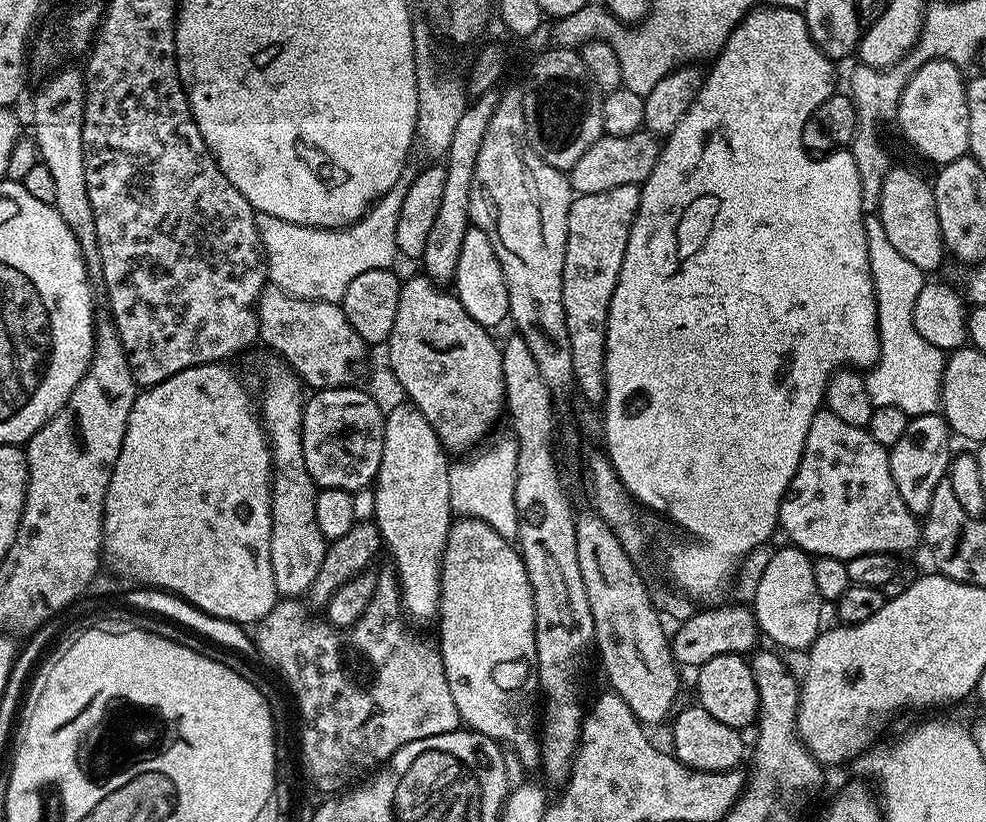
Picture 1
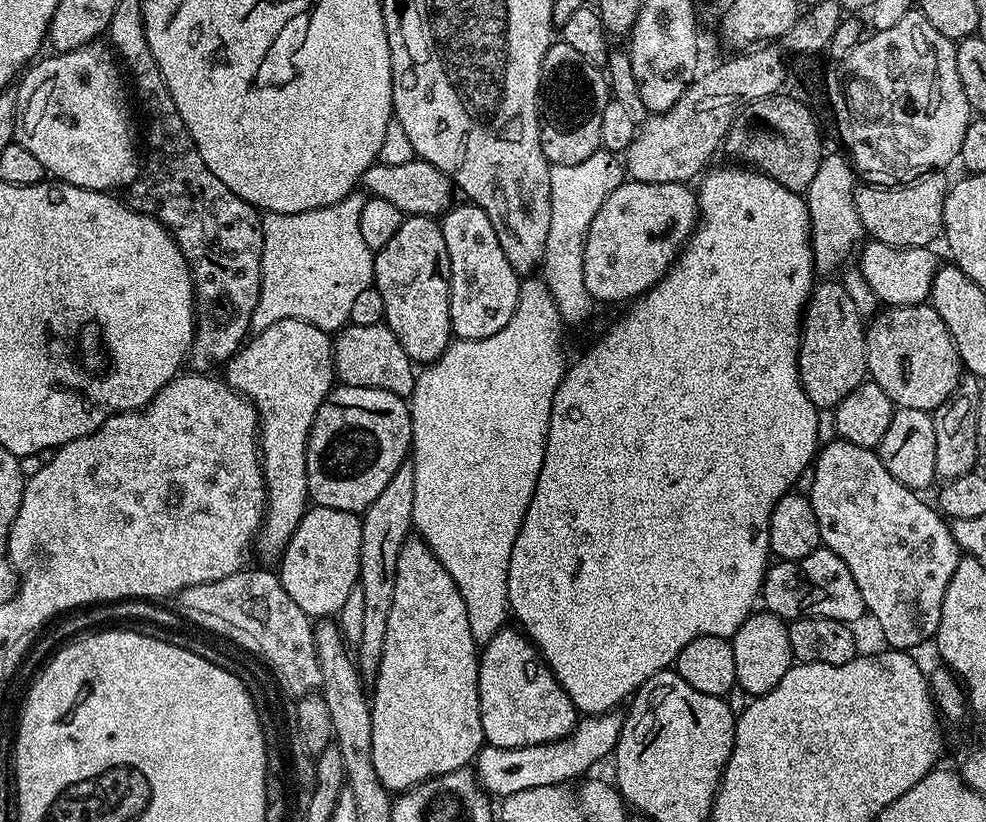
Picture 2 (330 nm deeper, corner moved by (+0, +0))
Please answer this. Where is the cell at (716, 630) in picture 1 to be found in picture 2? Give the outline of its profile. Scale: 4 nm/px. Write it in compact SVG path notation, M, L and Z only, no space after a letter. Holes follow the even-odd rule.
M620 710L603 712L600 716L584 716L577 719L576 727L569 735L549 744L525 748L499 748L493 744L481 748L474 761L476 779L480 787L492 798L518 794L518 790L530 790L534 786L567 785L583 772L588 772L599 760L604 760L616 751L616 743L622 734L625 713Z

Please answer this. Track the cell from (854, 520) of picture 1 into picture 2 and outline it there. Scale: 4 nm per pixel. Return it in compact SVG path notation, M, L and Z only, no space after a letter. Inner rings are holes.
M832 438L832 441L828 445L826 444L819 449L814 467L810 472L810 477L812 476L810 499L814 506L814 518L818 518L820 543L834 554L838 554L838 558L842 558L842 562L846 562L846 566L850 566L850 574L854 574L854 582L858 582L858 590L862 594L862 602L867 615L876 619L876 624L880 627L885 642L888 643L885 645L892 650L916 650L912 648L926 643L927 640L929 643L936 635L938 622L942 618L942 598L946 598L946 586L950 586L950 578L954 578L954 570L962 555L960 547L956 545L956 539L952 536L949 521L933 505L932 509L930 505L916 500L917 493L911 488L902 486L902 482L898 482L898 478L894 478L894 474L890 474L890 470L886 470L886 466L882 466L879 451L854 446L854 442L846 442L839 438Z

